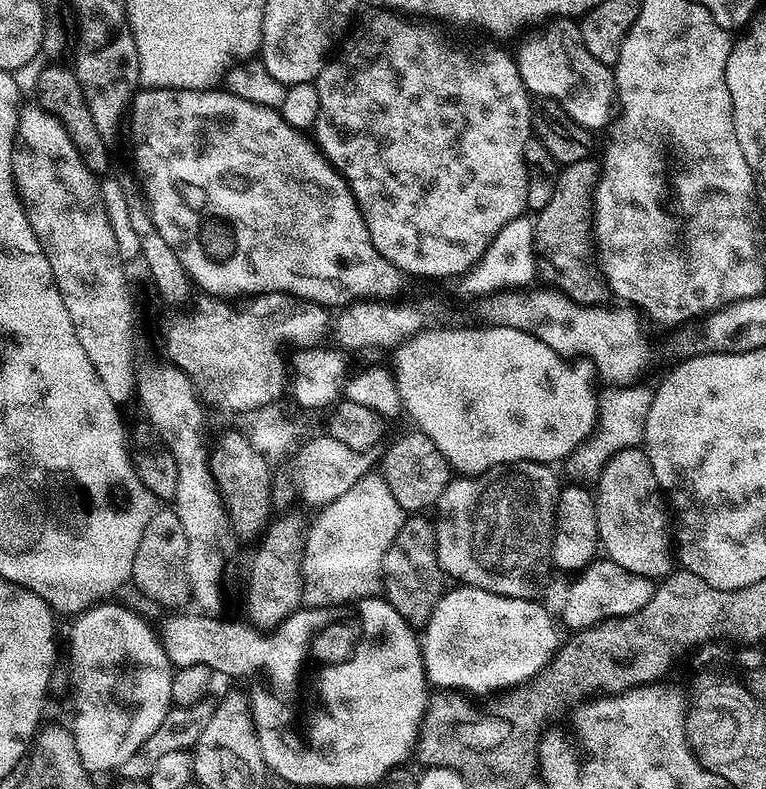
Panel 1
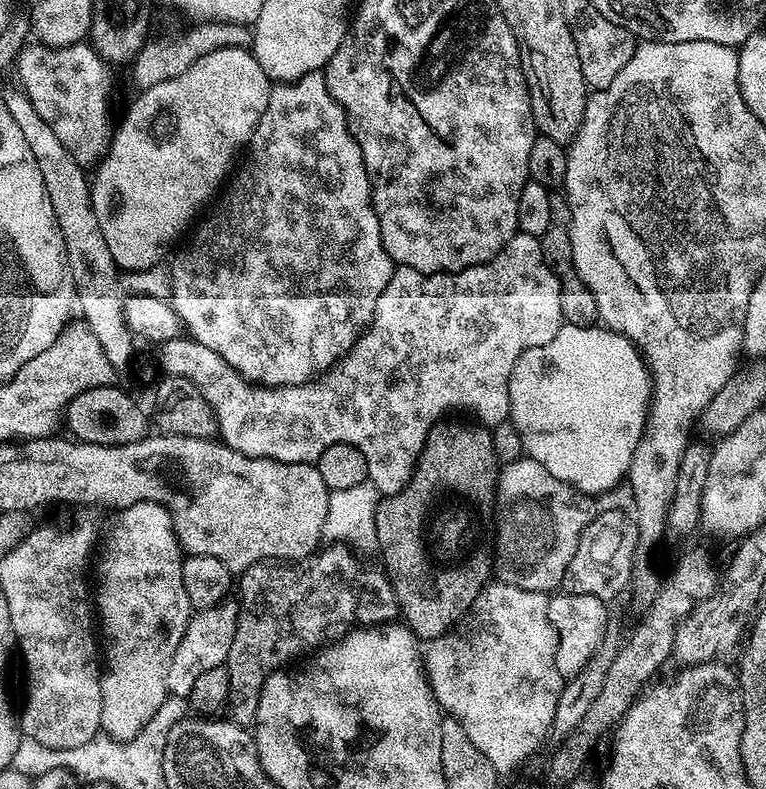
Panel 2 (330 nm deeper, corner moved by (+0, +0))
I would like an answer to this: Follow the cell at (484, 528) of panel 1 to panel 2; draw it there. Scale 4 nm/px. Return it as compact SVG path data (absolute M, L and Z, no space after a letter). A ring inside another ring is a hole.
M521 458L512 464L503 465L496 478L494 527L496 526L496 544L494 540L494 576L497 581L510 586L521 587L526 591L551 593L565 579L570 558L578 550L578 538L588 525L589 513L584 513L580 505L581 497L576 489L564 484L550 470L546 470L538 461Z

